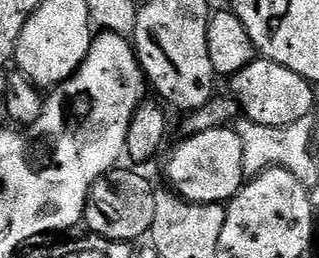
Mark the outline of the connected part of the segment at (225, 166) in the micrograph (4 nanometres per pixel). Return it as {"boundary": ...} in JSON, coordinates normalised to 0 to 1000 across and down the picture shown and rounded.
{"boundary":[[[699,488],[690,496],[668,496],[665,504],[627,508],[614,516],[599,516],[586,523],[583,543],[564,554],[533,597],[533,609],[520,620],[520,698],[536,733],[555,756],[567,760],[574,775],[602,783],[605,791],[696,791],[699,783],[715,783],[727,771],[752,733],[759,733],[765,709],[765,671],[759,659],[759,554],[752,550],[752,527],[737,500],[715,488]]]}

